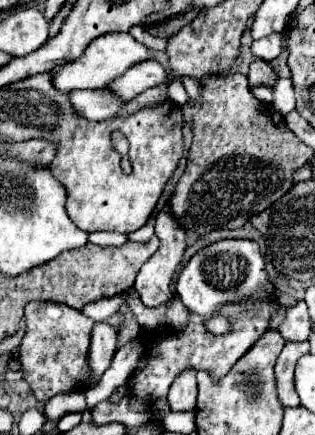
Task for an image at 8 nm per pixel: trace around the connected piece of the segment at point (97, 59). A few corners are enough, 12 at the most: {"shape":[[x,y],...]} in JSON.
{"shape":[[130,34],[96,38],[52,70],[64,92],[104,88],[152,48]]}

